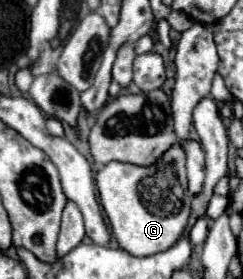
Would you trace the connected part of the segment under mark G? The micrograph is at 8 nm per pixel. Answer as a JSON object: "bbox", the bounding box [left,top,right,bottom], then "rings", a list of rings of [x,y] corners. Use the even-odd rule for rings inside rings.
{"bbox":[96,143,192,257],"rings":[[[174,143],[158,163],[148,167],[110,161],[96,173],[96,185],[112,233],[118,245],[128,253],[146,257],[166,251],[188,231],[192,195],[186,183],[186,153],[180,143]]]}

